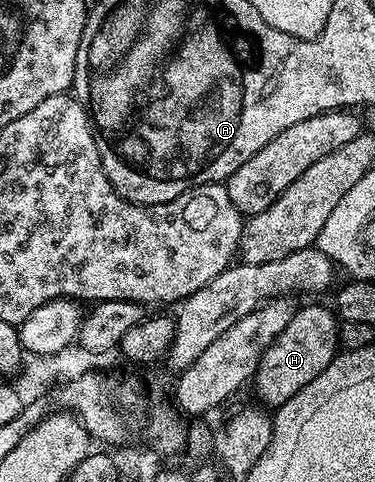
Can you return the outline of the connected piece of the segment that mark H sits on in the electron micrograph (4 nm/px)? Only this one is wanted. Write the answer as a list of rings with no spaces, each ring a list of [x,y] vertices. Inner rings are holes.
[[[302,304],[296,315],[279,331],[279,335],[263,351],[257,364],[257,372],[251,378],[251,385],[257,388],[255,397],[262,406],[276,407],[287,403],[315,375],[323,371],[331,363],[331,359],[339,352],[339,318],[332,308],[325,305]]]

